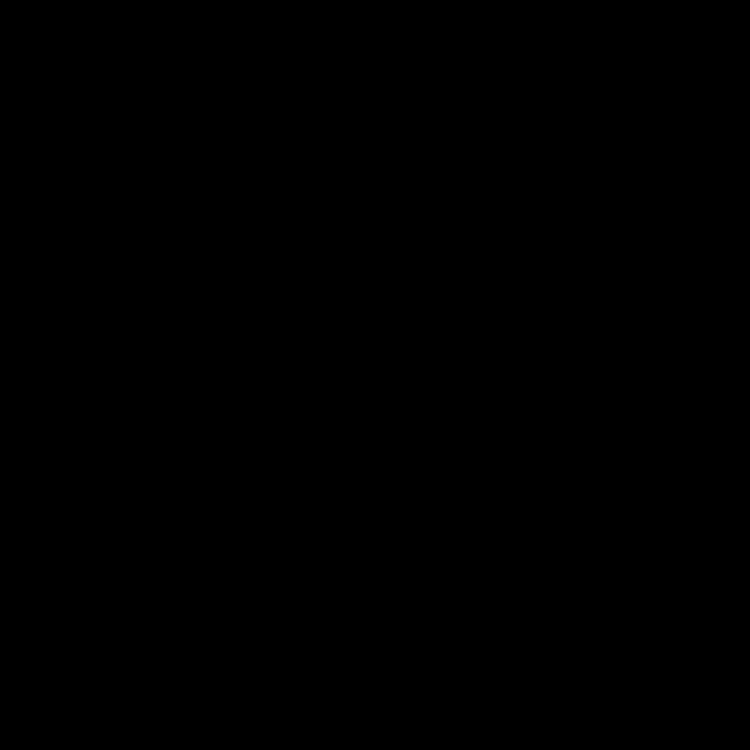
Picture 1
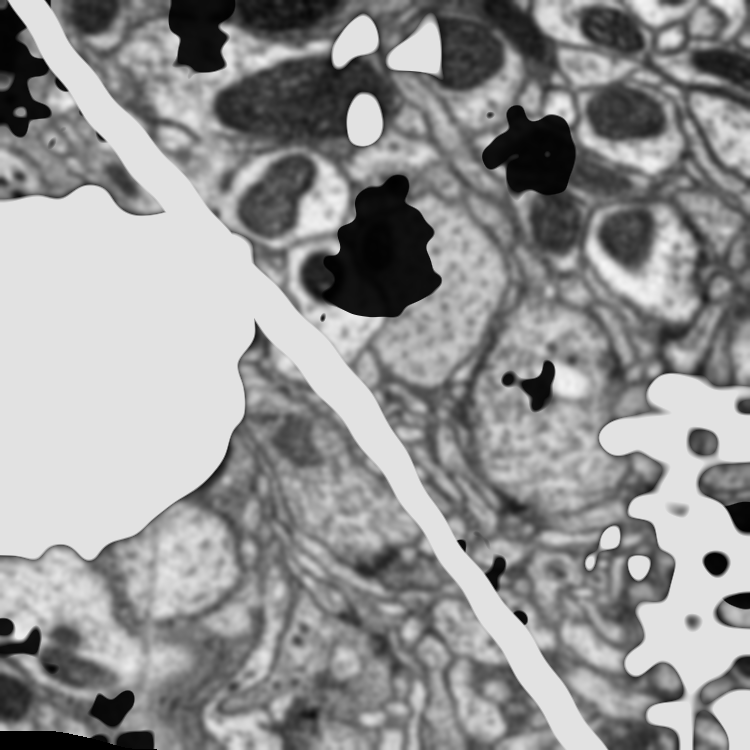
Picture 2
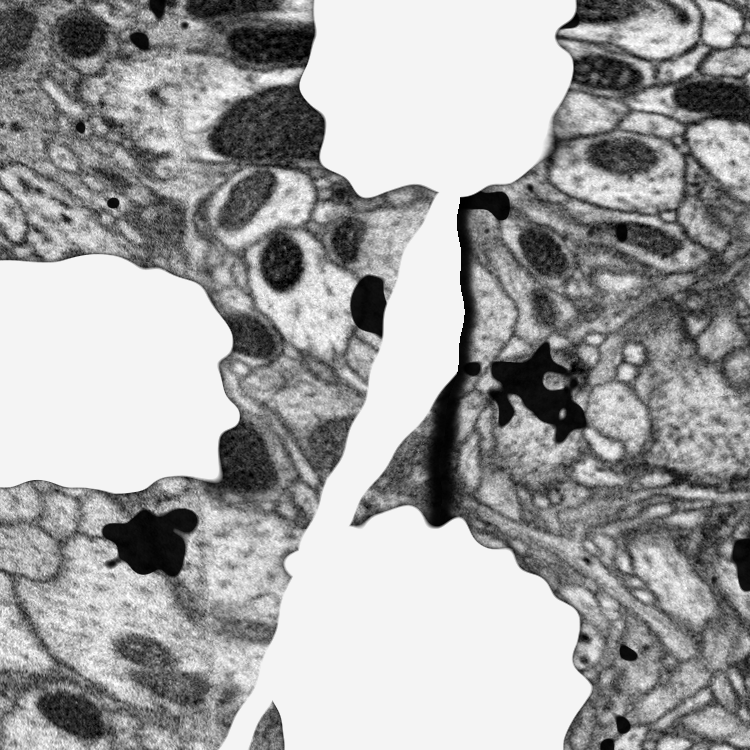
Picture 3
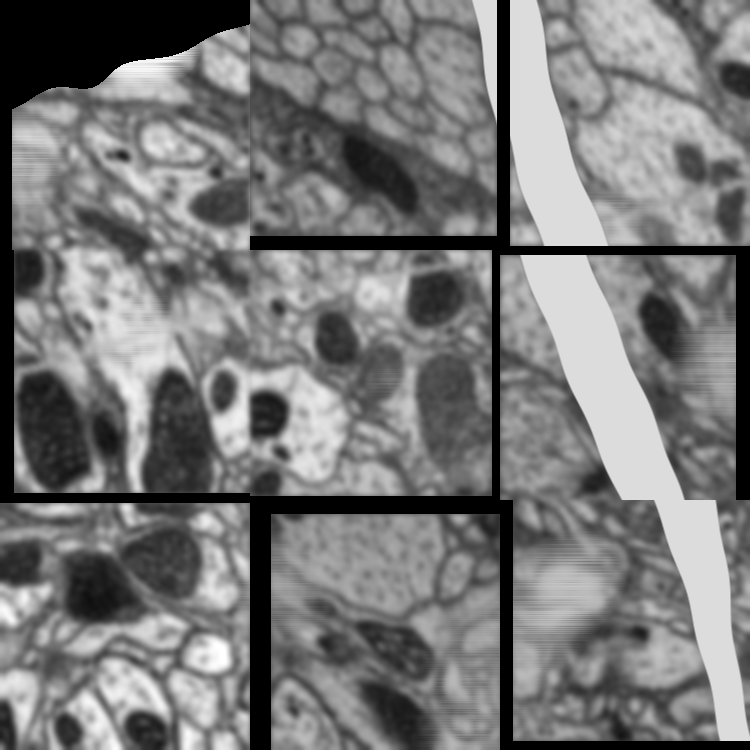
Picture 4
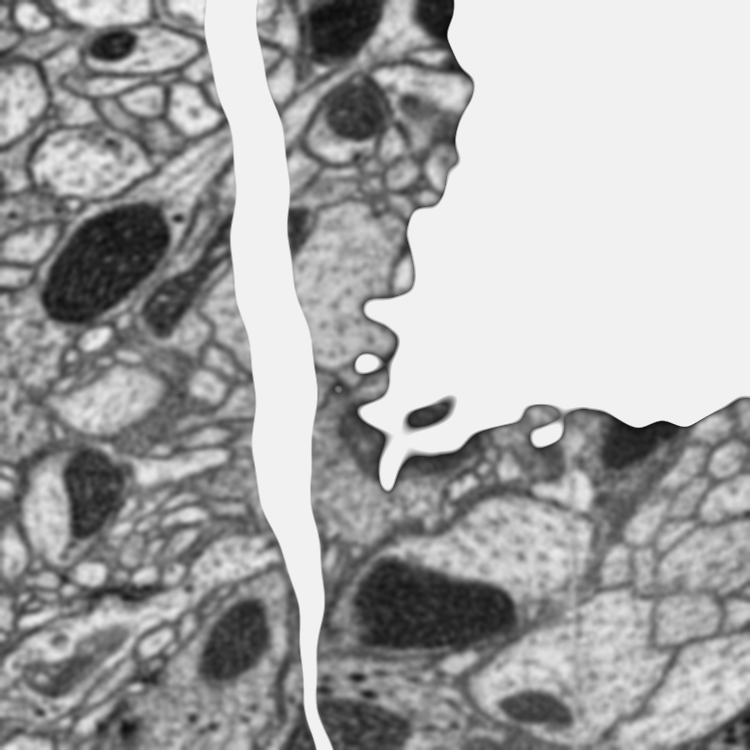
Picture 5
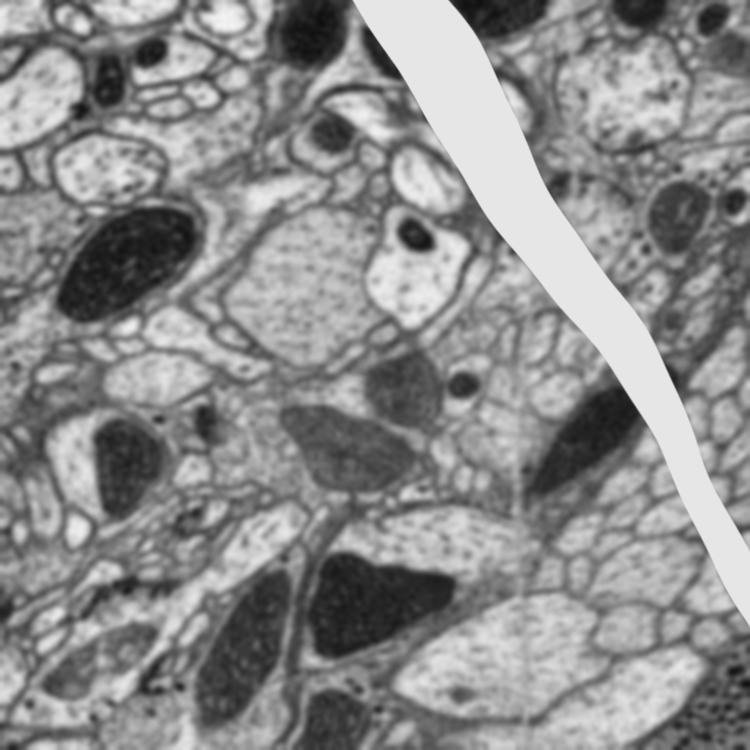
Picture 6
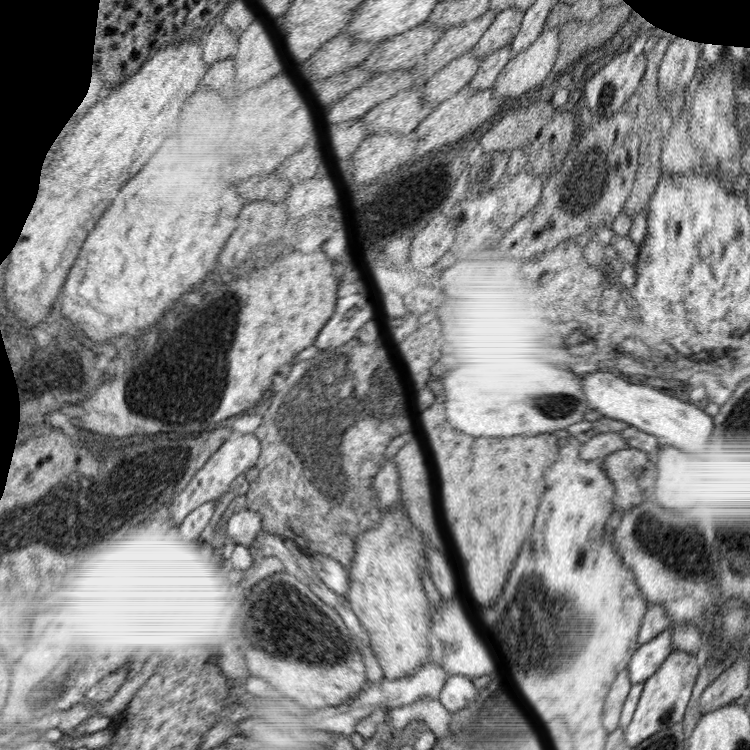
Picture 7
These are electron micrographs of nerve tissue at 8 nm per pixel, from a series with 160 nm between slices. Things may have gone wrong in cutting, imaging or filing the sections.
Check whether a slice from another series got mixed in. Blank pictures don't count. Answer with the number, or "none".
none

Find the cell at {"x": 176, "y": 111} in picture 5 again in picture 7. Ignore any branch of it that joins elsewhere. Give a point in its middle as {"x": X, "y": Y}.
{"x": 643, "y": 663}

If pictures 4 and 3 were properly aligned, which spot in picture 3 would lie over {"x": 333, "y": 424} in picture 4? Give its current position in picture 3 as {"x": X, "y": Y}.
{"x": 317, "y": 316}

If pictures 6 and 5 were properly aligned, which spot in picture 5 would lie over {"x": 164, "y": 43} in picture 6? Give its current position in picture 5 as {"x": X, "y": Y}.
{"x": 136, "y": 35}

